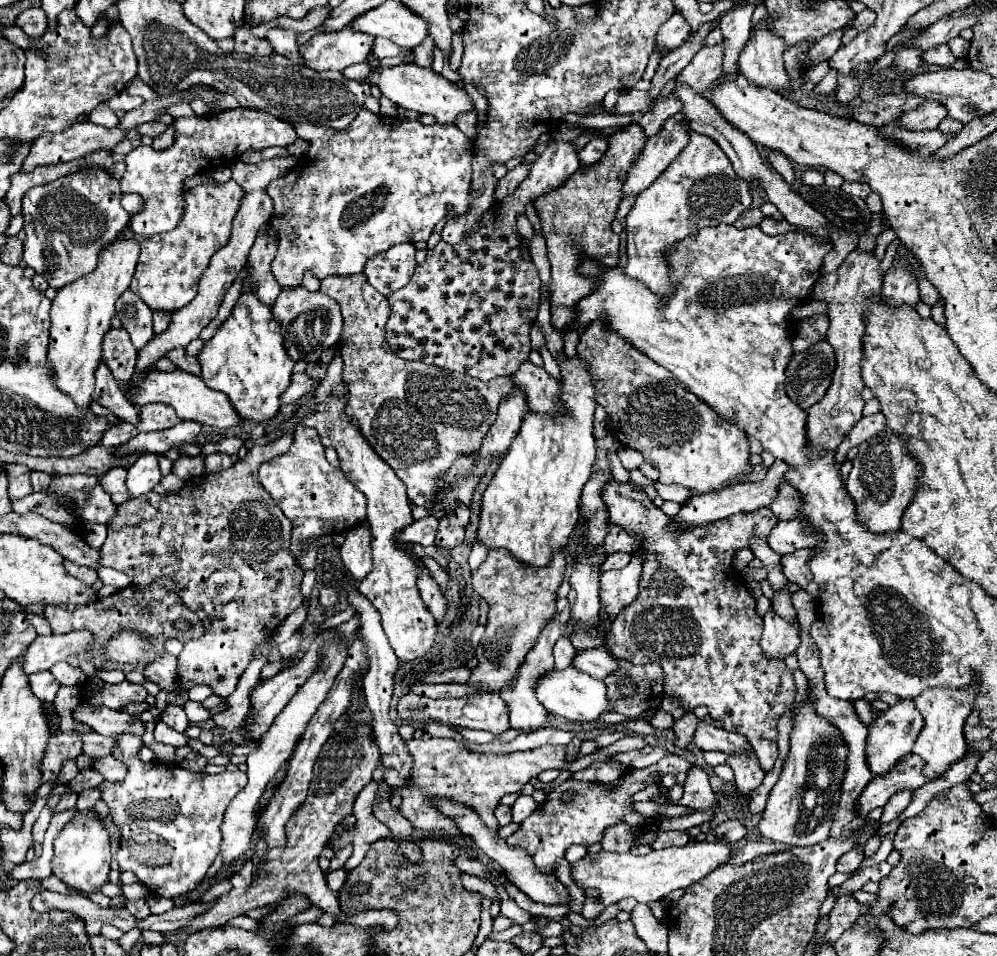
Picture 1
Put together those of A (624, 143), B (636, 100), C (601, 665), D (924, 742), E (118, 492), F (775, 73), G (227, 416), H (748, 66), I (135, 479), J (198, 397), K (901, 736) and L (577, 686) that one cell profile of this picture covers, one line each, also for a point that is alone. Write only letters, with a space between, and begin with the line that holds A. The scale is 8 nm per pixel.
A
B
C
D
E
F H
G J
I
K
L

